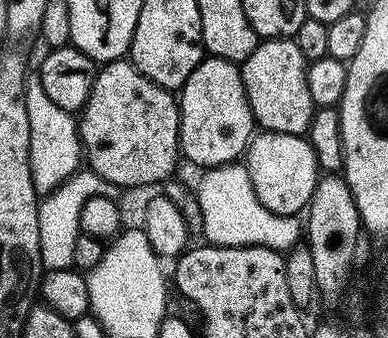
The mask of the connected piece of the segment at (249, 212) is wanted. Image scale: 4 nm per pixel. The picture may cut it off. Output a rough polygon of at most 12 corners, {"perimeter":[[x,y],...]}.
{"perimeter":[[244,163],[220,165],[195,186],[213,245],[279,250],[277,217],[258,201]]}

